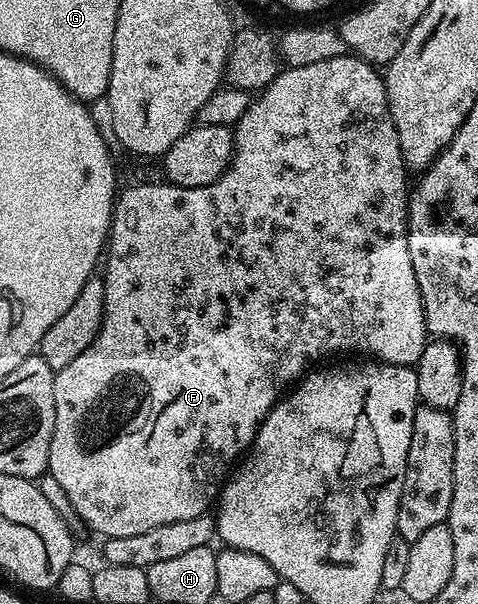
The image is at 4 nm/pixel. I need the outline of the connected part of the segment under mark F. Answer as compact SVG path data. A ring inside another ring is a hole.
M347 54L347 55L344 55L344 56L337 56L337 57L336 57L336 58L327 58L327 60L326 60L326 61L325 61L325 62L312 62L312 66L296 66L296 67L295 67L295 68L288 68L288 67L283 67L283 68L282 68L282 69L281 69L281 71L279 71L279 74L278 74L278 76L277 76L277 77L276 77L276 79L275 79L275 80L274 80L274 81L273 81L273 82L271 82L271 83L270 83L270 84L267 84L267 85L266 85L266 87L265 87L265 88L263 88L263 89L261 89L261 92L260 92L260 94L258 94L258 95L255 95L255 96L254 96L254 97L253 97L253 99L251 99L251 101L250 101L250 105L249 105L249 106L248 106L248 110L244 110L244 114L243 114L243 115L242 115L242 116L241 116L241 117L240 117L240 119L239 119L239 120L238 120L238 122L237 122L237 124L235 124L235 125L233 125L233 128L232 128L232 131L233 131L233 134L234 134L234 159L233 159L233 160L231 160L231 162L230 162L230 165L228 165L228 166L227 166L227 168L226 168L226 172L225 172L225 173L223 173L223 175L222 175L222 177L221 177L221 178L220 178L220 179L219 179L219 180L217 180L217 181L216 181L216 182L212 182L212 183L211 183L211 184L209 184L209 185L208 185L208 186L200 186L200 187L199 187L199 188L181 188L181 187L180 187L180 186L176 186L176 185L175 185L175 184L171 184L171 183L169 183L169 182L161 182L161 183L162 183L162 184L134 184L134 185L132 185L132 186L131 186L131 188L126 188L126 189L124 189L124 190L123 190L123 192L122 192L122 189L121 189L121 192L120 192L120 195L119 195L119 196L118 196L118 197L117 197L117 199L115 199L115 201L114 201L114 217L113 217L113 218L111 218L111 220L110 220L110 235L109 235L109 237L108 237L108 255L107 255L107 256L106 256L106 257L105 257L105 260L104 260L104 268L105 268L105 264L106 264L106 276L105 276L105 275L104 275L104 279L103 279L103 280L102 280L102 285L103 285L103 286L104 286L104 290L105 290L105 291L106 291L106 293L105 293L105 294L104 294L104 314L103 314L103 315L102 315L102 325L101 325L101 326L100 326L100 330L99 330L99 331L98 331L98 333L97 333L97 334L96 334L96 338L95 338L95 339L94 339L94 341L93 341L93 342L91 342L91 344L90 344L90 345L89 345L89 346L88 346L88 350L84 350L84 351L83 351L83 352L82 352L82 353L80 353L80 355L78 355L78 357L77 357L77 358L76 358L76 362L72 362L72 363L71 363L71 364L69 364L69 365L68 365L68 366L64 366L64 367L63 367L63 368L60 368L60 369L57 369L57 372L56 372L56 375L55 375L55 378L54 378L54 397L55 397L55 398L56 398L56 426L55 426L55 427L54 427L54 429L53 429L53 430L52 430L52 446L51 446L51 447L50 447L50 467L49 467L49 469L48 469L48 475L49 475L49 476L51 476L51 477L52 477L52 478L56 478L56 482L60 482L60 487L62 487L62 489L64 489L64 494L68 494L68 502L72 502L72 506L73 506L73 507L74 507L74 512L75 512L75 513L76 513L76 514L77 514L77 516L78 516L78 518L79 518L79 521L81 521L81 523L82 523L82 524L83 524L83 525L84 525L84 524L85 524L85 523L86 523L86 524L87 524L87 526L88 526L88 527L90 527L90 528L91 528L91 530L92 530L92 531L94 531L94 532L99 532L99 534L100 534L100 535L102 535L102 538L129 538L129 536L131 536L131 534L145 534L145 532L147 532L147 531L148 531L148 530L152 530L152 529L154 529L154 527L155 527L155 526L165 526L165 525L166 525L166 523L167 523L167 522L184 522L184 521L185 521L185 520L187 520L187 519L188 519L188 518L196 518L196 517L197 517L197 516L204 516L204 515L207 515L207 513L209 513L209 512L210 512L210 511L211 511L211 508L212 508L212 505L213 505L213 504L214 504L214 503L215 503L215 501L217 501L217 499L218 499L218 497L219 497L219 495L220 495L220 493L221 493L221 491L222 491L222 489L223 489L223 487L224 487L224 485L225 485L225 483L226 483L226 481L227 481L227 479L228 479L228 477L229 477L229 476L230 476L230 475L231 475L231 472L232 472L232 469L233 469L233 468L234 468L234 467L235 467L235 465L237 465L237 464L238 464L238 463L239 463L239 461L241 461L241 460L242 460L242 459L243 459L243 457L245 457L245 455L246 455L246 453L247 453L247 452L249 452L249 450L250 450L250 443L251 443L251 442L252 442L252 441L253 441L253 440L254 440L254 439L255 439L255 438L256 438L256 434L257 434L257 433L258 433L258 428L259 428L259 426L260 426L260 425L262 425L262 423L263 423L263 422L264 422L264 418L265 418L265 417L266 417L266 415L268 415L268 414L269 414L269 413L270 413L270 412L271 412L271 411L272 411L272 409L273 409L273 408L274 408L274 406L275 406L275 404L277 404L277 403L278 403L278 401L279 401L279 400L281 400L281 399L282 399L282 397L283 397L283 395L284 395L284 393L285 393L285 392L286 392L286 391L287 391L287 389L289 389L289 388L290 388L290 387L291 387L291 386L293 386L293 385L295 385L295 384L297 384L297 383L298 383L298 381L299 381L299 380L301 380L301 379L302 379L302 377L303 377L303 376L305 376L305 375L306 375L306 373L307 373L307 371L308 371L308 369L309 369L309 368L310 368L310 367L311 367L311 365L313 365L313 364L310 364L310 363L312 363L312 362L313 362L313 360L322 360L322 359L324 359L324 358L325 358L325 356L338 356L338 355L340 355L340 354L341 354L341 352L359 352L359 354L360 354L360 355L362 355L362 356L359 356L359 357L362 357L362 358L373 358L373 359L374 359L374 360L375 360L375 361L378 361L378 362L381 362L381 363L383 363L383 364L404 364L404 365L407 365L407 366L414 366L414 365L417 365L417 363L418 363L418 359L419 359L419 358L420 358L420 354L424 354L424 350L425 350L425 349L426 349L426 346L427 346L427 343L428 343L428 333L427 333L427 331L426 331L426 319L425 319L425 318L424 318L424 306L423 306L423 305L422 305L422 299L421 299L421 298L420 298L420 286L419 286L419 285L418 285L418 283L417 283L417 282L416 282L416 270L412 270L412 254L408 254L408 234L407 234L407 233L406 233L406 205L407 205L407 203L408 203L408 183L407 183L407 184L406 184L406 175L408 175L408 169L407 169L407 166L406 166L406 163L405 163L405 162L404 162L404 158L403 158L403 157L402 157L402 151L401 151L401 150L400 150L400 142L399 142L399 141L398 141L398 135L397 135L397 134L396 134L396 126L395 126L395 125L394 125L394 123L393 123L393 122L392 122L392 118L391 118L391 117L390 117L390 107L389 107L389 106L388 106L388 102L387 102L387 101L386 101L386 81L385 81L385 79L383 79L383 77L382 77L382 76L381 76L381 75L380 75L380 72L379 72L379 69L378 69L378 68L377 68L377 67L375 67L375 65L373 65L373 64L369 64L369 63L368 63L368 61L366 61L366 60L362 60L362 59L361 59L361 58L359 58L359 57L358 57L358 56L356 56L356 55L353 55L353 54Z

